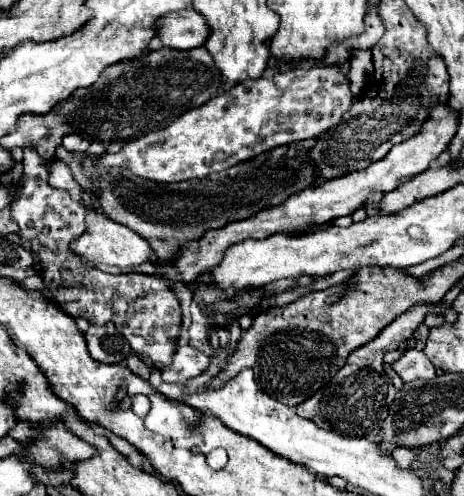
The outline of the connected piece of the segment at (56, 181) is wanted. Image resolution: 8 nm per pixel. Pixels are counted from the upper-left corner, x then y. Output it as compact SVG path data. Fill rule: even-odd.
M52 160L50 162L50 184L58 186L58 188L64 188L70 194L72 194L72 188L80 188L80 186L72 186L72 184L76 184L76 180L72 178L70 168L62 160Z

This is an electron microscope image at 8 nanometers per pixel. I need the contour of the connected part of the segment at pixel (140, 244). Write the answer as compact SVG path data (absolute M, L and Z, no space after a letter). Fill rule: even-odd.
M88 212L86 232L76 242L72 242L72 248L76 252L80 252L92 264L116 266L120 270L136 270L144 262L150 262L150 256L152 256L150 244L140 234L130 230L128 226L122 226L122 224L110 220L108 216L104 216L100 212Z

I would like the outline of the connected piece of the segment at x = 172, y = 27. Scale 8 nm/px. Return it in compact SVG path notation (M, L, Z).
M192 8L166 14L164 22L156 28L156 38L160 38L166 48L192 50L202 46L204 38L208 38L208 22L204 22L204 18L200 18Z

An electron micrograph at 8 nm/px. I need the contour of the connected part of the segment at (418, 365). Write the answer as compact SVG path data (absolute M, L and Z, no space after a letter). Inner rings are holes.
M414 348L408 350L400 360L392 364L392 368L400 374L404 382L412 380L428 380L436 376L436 368L424 354L414 354Z

